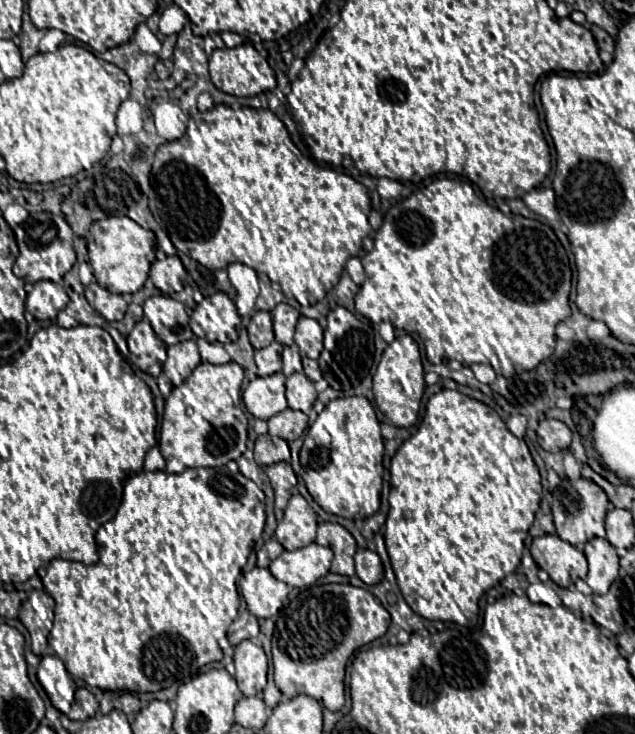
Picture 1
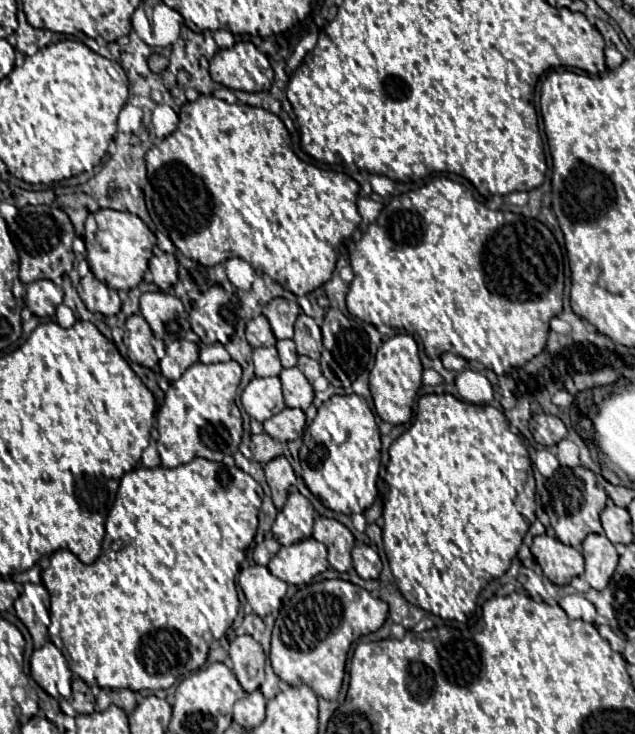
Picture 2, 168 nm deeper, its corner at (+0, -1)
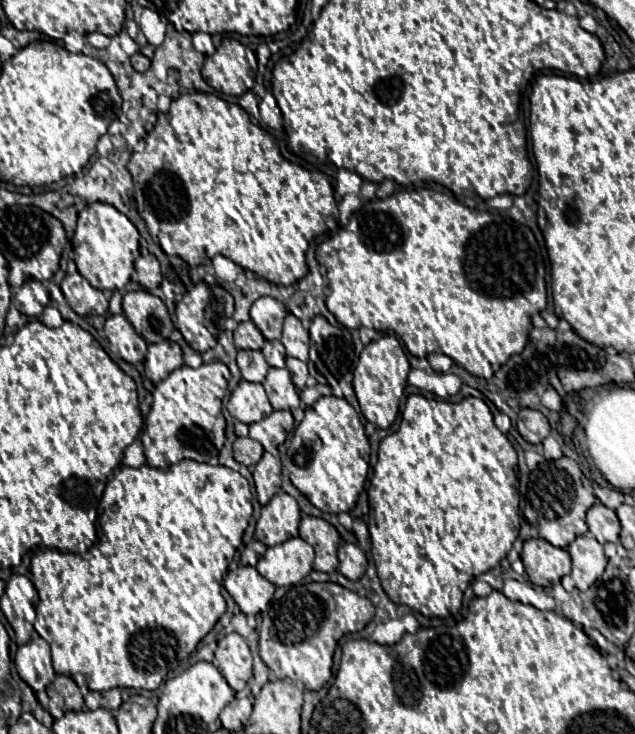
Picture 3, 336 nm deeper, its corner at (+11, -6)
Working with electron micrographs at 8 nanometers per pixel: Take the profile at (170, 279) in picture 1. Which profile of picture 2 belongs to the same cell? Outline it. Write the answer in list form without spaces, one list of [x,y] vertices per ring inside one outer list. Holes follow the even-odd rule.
[[[173,254],[153,256],[149,261],[149,270],[153,276],[153,283],[160,287],[160,290],[166,291],[178,281],[178,261]]]

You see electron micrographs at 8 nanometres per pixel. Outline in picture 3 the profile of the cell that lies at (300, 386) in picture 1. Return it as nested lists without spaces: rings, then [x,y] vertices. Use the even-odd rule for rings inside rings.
[[[271,368],[263,386],[275,410],[295,410],[299,406],[299,390],[291,380],[289,370]]]

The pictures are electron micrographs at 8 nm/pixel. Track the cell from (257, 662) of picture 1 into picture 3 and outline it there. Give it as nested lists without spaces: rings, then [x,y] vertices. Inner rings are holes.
[[[227,634],[219,640],[215,658],[219,662],[219,672],[225,676],[229,686],[235,692],[243,690],[253,676],[253,657],[245,638],[239,634]]]

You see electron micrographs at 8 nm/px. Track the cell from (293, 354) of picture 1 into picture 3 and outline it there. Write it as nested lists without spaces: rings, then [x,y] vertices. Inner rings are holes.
[[[267,340],[261,352],[263,352],[263,356],[265,356],[265,360],[267,360],[269,366],[273,366],[273,368],[285,368],[285,348],[283,348],[281,342]]]

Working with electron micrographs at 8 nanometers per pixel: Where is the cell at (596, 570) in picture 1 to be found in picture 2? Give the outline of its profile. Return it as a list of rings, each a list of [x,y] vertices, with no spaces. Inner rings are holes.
[[[590,533],[584,539],[582,555],[586,561],[584,579],[590,583],[590,587],[594,587],[598,591],[604,589],[618,565],[618,553],[616,553],[614,545],[608,541],[606,535]]]

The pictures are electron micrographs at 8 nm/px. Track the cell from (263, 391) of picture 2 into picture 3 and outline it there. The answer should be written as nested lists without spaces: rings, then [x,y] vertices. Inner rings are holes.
[[[241,380],[239,386],[233,390],[227,410],[235,420],[243,424],[259,422],[273,412],[265,388],[261,384],[253,384],[247,380]]]

